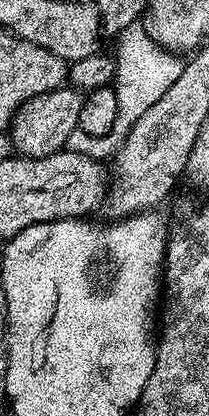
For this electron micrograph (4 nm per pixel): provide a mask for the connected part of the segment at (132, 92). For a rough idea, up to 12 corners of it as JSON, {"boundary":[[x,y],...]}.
{"boundary":[[143,23],[120,35],[118,119],[104,137],[79,128],[68,148],[100,161],[184,71]]}

